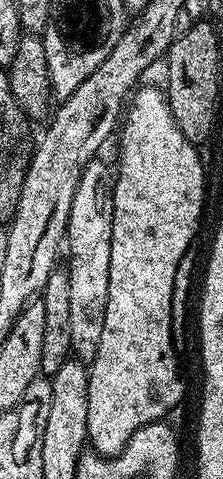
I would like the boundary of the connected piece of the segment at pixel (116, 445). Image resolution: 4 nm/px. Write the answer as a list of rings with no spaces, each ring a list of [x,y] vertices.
[[[138,87],[132,93],[131,99],[128,101],[127,107],[123,112],[123,119],[119,124],[119,136],[121,134],[121,149],[117,152],[117,168],[115,164],[115,179],[113,181],[113,225],[111,226],[111,284],[107,286],[107,312],[103,314],[103,334],[99,338],[99,350],[95,354],[95,358],[88,365],[89,370],[89,397],[87,398],[87,434],[89,435],[88,443],[91,445],[92,451],[98,456],[117,456],[123,450],[123,446],[127,446],[127,442],[135,434],[135,430],[139,430],[148,424],[155,424],[166,419],[165,415],[176,406],[181,400],[181,388],[183,388],[183,381],[179,378],[177,373],[177,361],[179,359],[178,353],[173,353],[173,287],[177,284],[177,267],[181,264],[181,259],[185,256],[185,251],[193,244],[193,239],[197,236],[197,227],[201,222],[201,211],[205,208],[205,168],[201,165],[201,156],[198,149],[182,134],[177,128],[177,124],[173,121],[173,115],[169,109],[169,101],[162,89],[158,88],[142,88]]]

